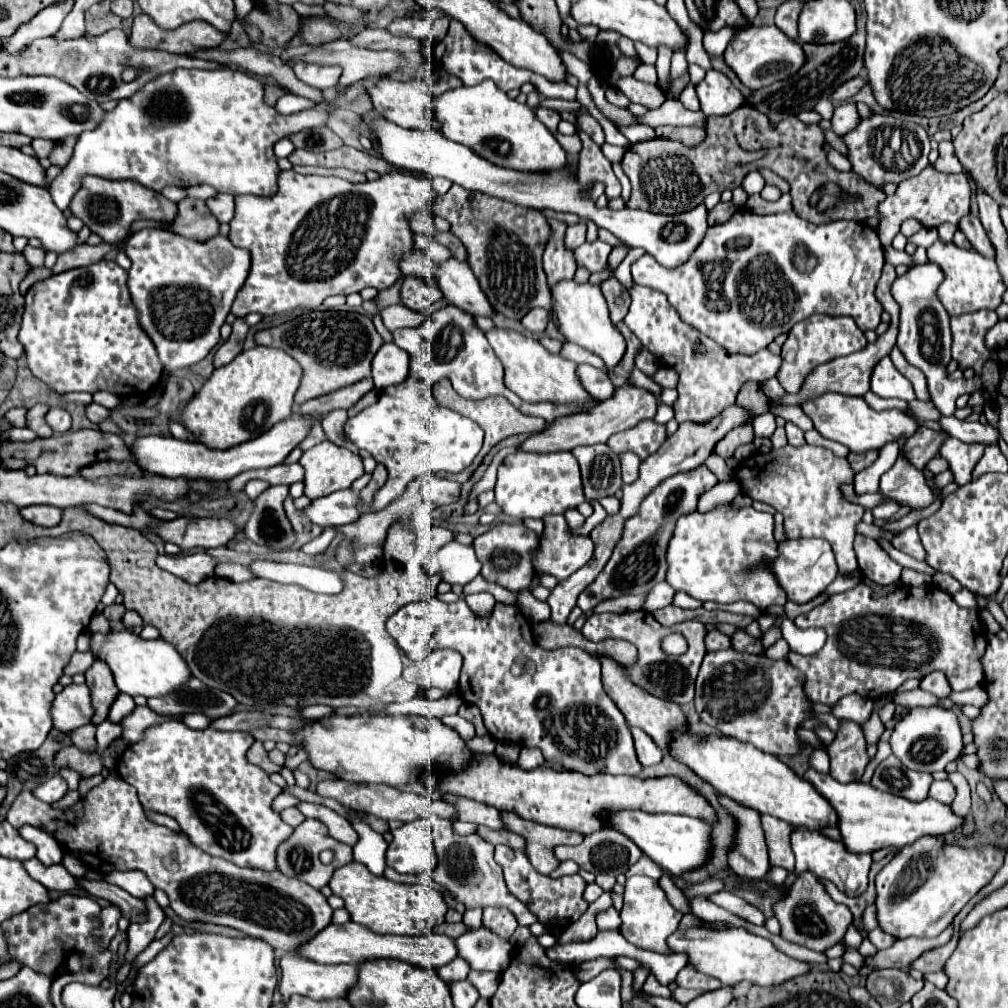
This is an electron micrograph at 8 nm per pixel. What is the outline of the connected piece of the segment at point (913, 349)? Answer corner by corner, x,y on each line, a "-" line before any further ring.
920,264
910,268
904,276
896,278
892,284
892,296
900,304
900,330
896,346
904,354
904,358
918,366
926,374
928,390
932,396
934,406
940,410
940,414
950,416
954,412
954,402
962,394
972,394
981,391
983,384
980,376
973,376
970,379
948,380
946,378
946,364
950,362
950,316
942,308
942,302
936,296
936,288
942,284
942,270
936,264

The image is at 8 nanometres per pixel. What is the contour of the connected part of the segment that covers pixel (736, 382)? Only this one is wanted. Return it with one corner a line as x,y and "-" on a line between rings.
632,284
628,292
632,296
632,304
624,318
626,326
640,338
642,346
658,358
660,364
666,364
680,374
678,400
674,402
674,418
678,422
706,422
736,402
736,394
746,380
764,382
776,376
782,358
774,356
768,348
752,356
730,356
716,342
710,342
694,328
682,324
678,312
668,304
662,292
638,284

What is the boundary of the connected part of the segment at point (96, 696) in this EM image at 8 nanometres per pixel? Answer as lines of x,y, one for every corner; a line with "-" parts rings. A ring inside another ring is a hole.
96,660
88,670
86,670
86,684
90,688
90,698
92,698
92,724
102,724
108,716
108,710
118,694
118,688
114,684
114,676
110,668
106,668
104,660

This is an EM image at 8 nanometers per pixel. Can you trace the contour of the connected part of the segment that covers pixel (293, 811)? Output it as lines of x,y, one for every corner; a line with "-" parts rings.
288,808
288,810
282,810
280,814
282,814
282,820
290,826
298,826
304,820
304,816
298,812
298,808

